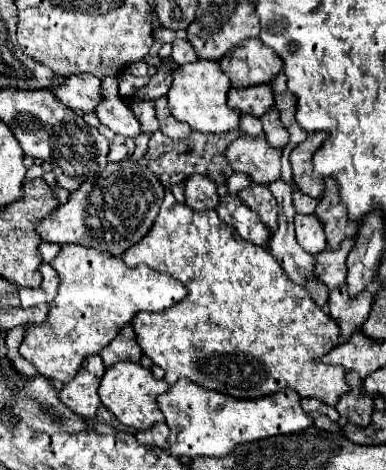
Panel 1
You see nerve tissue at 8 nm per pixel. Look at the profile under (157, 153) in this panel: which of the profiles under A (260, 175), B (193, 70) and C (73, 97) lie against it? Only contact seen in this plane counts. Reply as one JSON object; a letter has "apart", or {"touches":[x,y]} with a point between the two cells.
{"A":{"touches":[225,151]},"B":{"touches":[213,132]},"C":"apart"}

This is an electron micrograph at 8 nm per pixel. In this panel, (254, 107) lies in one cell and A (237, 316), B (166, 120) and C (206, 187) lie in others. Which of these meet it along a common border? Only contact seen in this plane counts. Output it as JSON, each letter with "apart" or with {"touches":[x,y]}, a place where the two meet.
{"A":"apart","B":"apart","C":"apart"}

